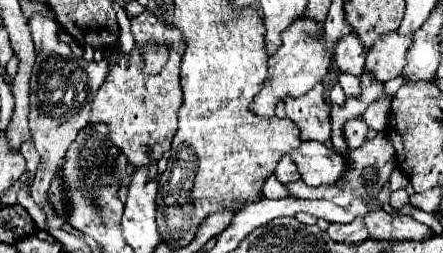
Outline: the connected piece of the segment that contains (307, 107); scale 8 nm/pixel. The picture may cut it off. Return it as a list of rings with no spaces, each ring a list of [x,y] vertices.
[[[316,84],[300,98],[288,98],[286,114],[300,128],[300,140],[316,140],[334,150],[330,142],[330,104],[324,98],[324,86]]]

